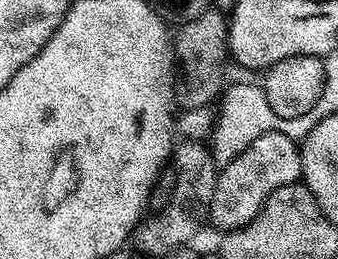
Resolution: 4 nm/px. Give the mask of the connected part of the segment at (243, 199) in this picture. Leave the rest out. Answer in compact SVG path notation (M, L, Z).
M264 131L261 137L257 137L249 145L249 149L233 157L233 161L222 164L217 185L213 189L213 201L207 210L209 223L212 223L219 233L236 231L249 225L249 221L257 217L264 201L274 191L290 183L300 182L303 174L300 150L300 144L294 139L285 137L285 133Z

